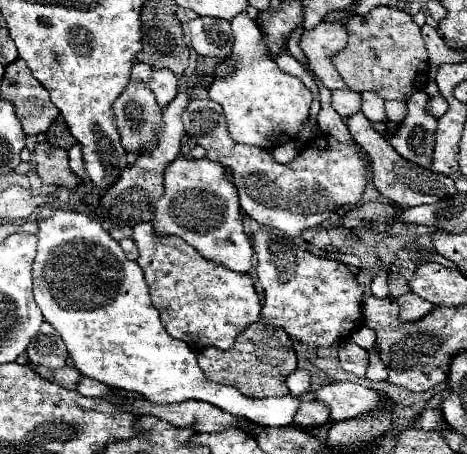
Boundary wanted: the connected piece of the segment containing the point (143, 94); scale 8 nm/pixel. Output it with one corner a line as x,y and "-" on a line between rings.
136,62
132,68
132,78
126,90
118,96
114,102
114,114
116,114
116,128
122,140
122,146
128,154
142,154
144,150
152,150
156,144
156,130
160,128
160,118
162,118
162,108
156,104
154,94
138,82
146,82
152,76
152,68
148,64

